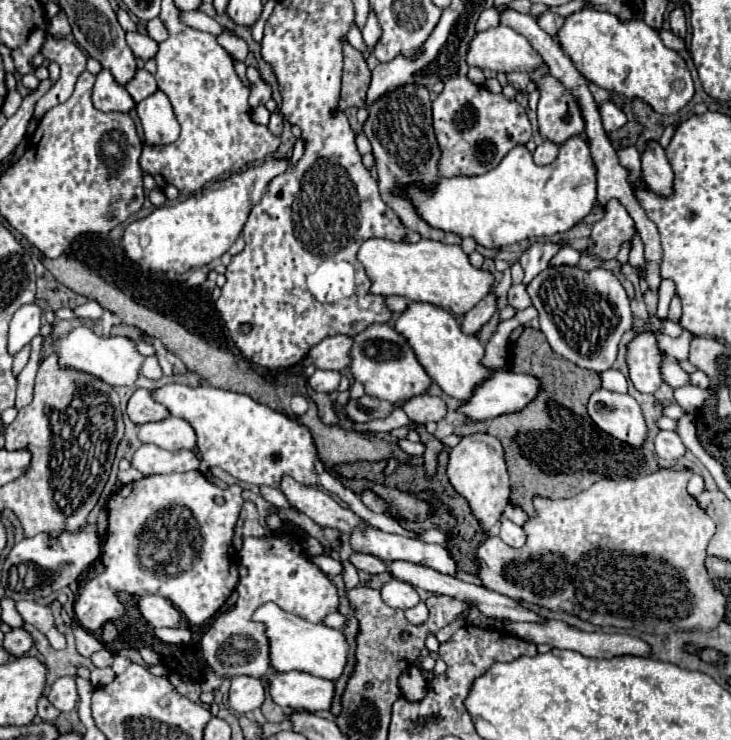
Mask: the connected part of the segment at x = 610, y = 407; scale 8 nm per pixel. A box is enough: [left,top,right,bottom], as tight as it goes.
[588,388,648,446]

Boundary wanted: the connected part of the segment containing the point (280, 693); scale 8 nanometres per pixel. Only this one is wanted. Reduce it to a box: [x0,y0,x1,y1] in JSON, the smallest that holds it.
[270,672,334,710]

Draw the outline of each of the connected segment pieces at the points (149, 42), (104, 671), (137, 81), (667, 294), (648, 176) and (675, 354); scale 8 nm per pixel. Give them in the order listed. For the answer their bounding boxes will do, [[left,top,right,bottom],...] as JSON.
[[126,32,158,60],[90,668,114,686],[126,70,158,104],[656,278,676,320],[642,142,674,198],[658,332,694,362]]

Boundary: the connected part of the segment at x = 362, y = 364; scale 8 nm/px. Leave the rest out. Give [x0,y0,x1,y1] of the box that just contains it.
[350,324,432,404]

